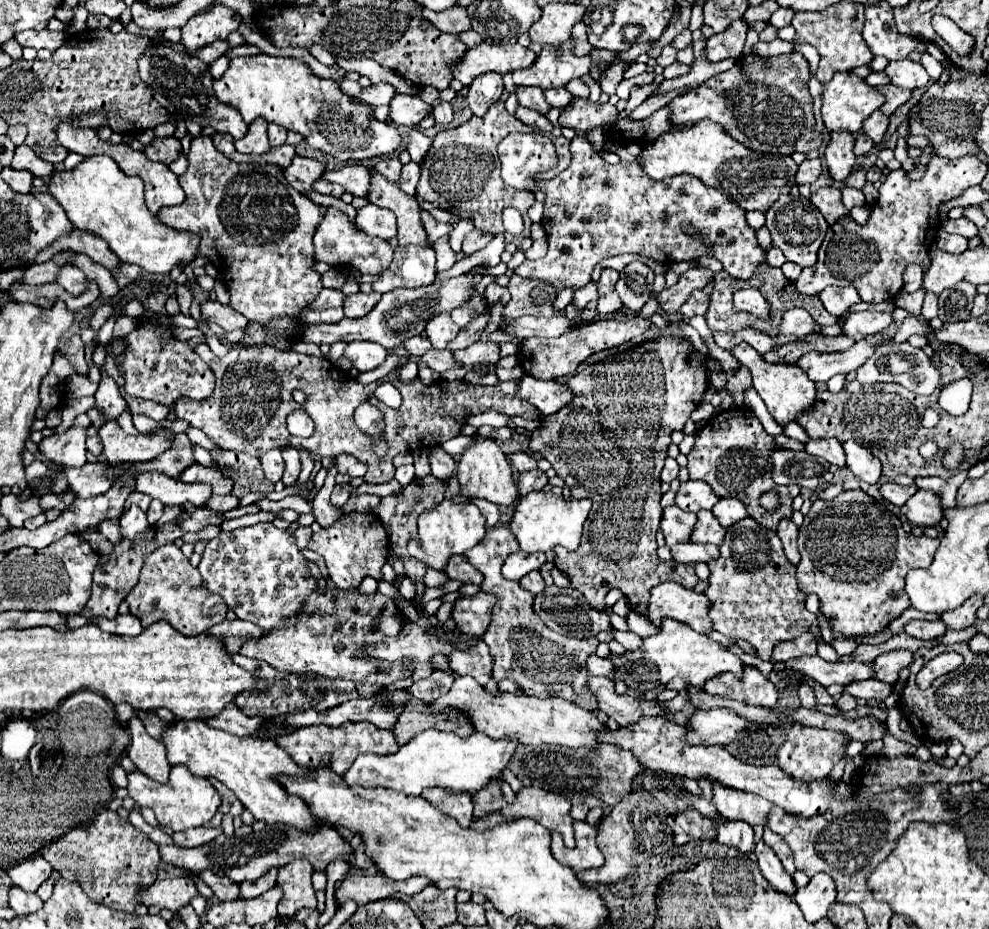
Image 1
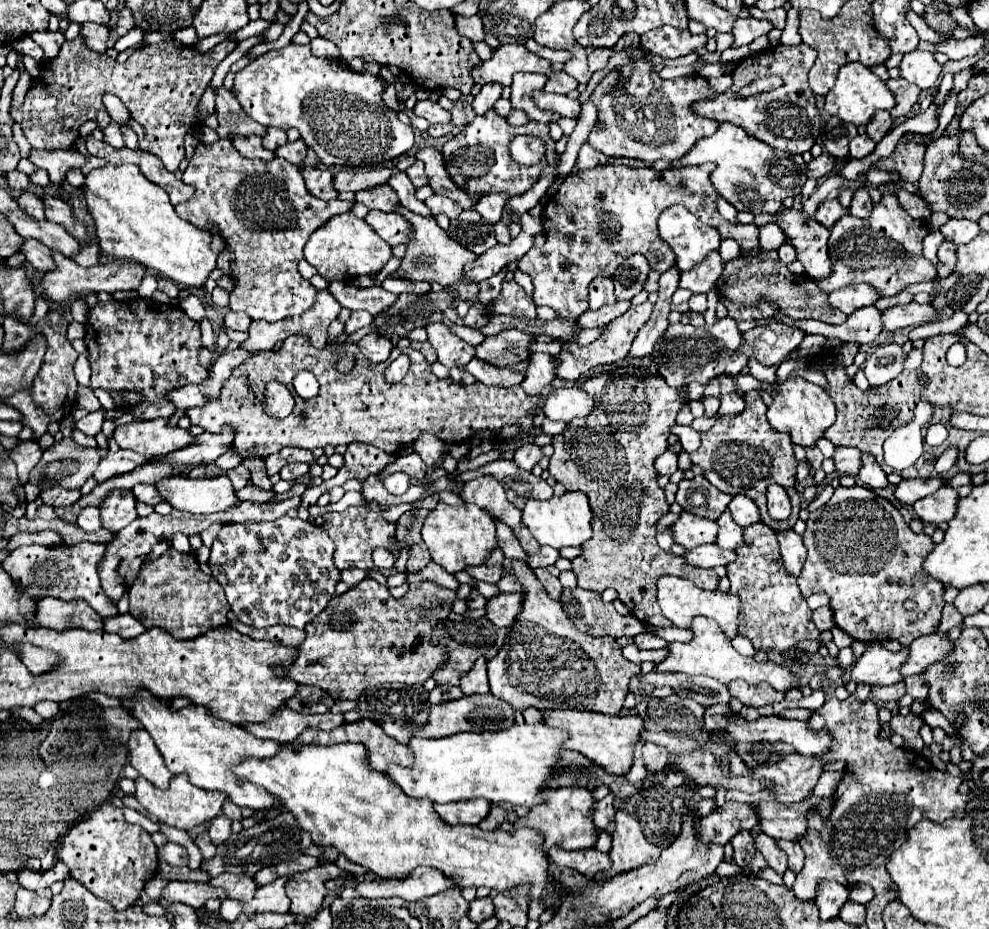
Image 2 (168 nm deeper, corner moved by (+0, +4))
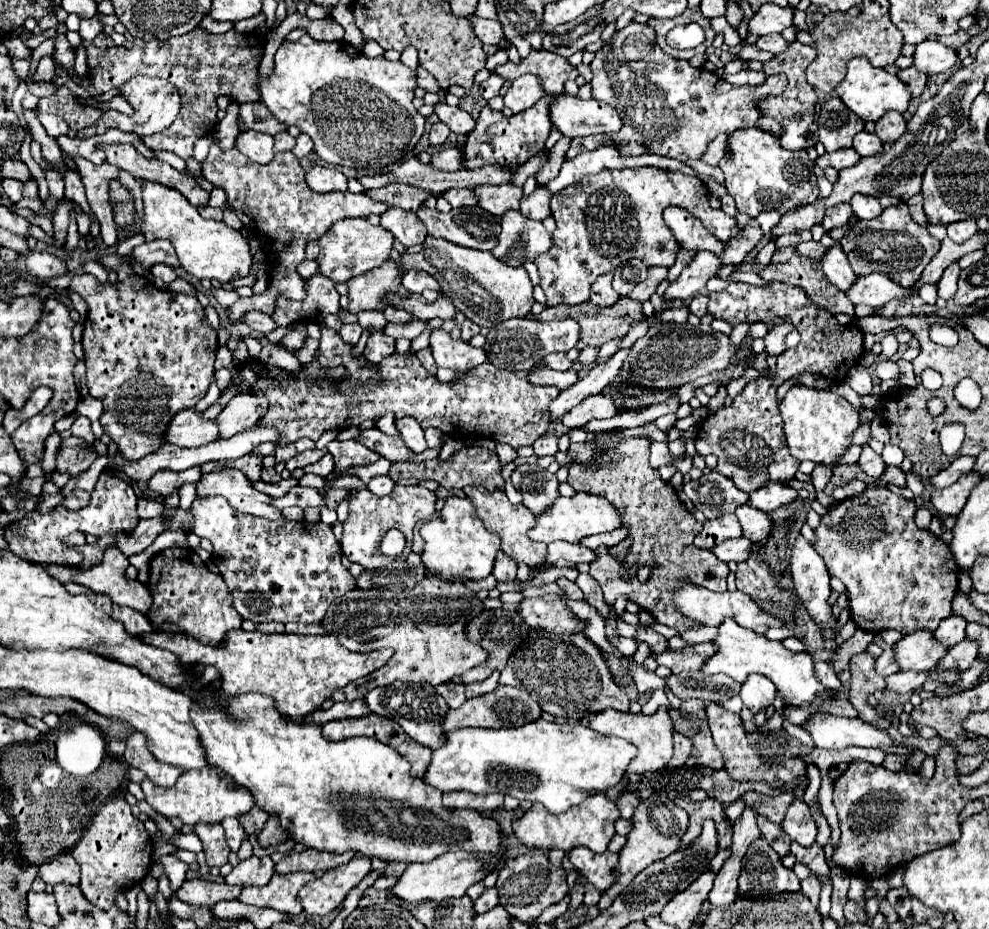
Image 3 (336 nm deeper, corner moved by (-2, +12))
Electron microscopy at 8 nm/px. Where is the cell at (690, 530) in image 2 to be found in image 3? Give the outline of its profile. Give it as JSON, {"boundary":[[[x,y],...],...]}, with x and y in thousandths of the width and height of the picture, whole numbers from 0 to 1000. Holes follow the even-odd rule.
{"boundary":[[[741,553],[727,555],[723,560],[713,560],[709,573],[703,577],[703,586],[707,590],[719,590],[733,579],[747,579],[749,566]]]}

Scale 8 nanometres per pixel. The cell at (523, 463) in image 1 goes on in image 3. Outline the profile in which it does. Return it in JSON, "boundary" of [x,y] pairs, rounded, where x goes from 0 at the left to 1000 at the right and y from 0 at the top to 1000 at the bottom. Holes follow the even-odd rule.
{"boundary":[[[555,467],[547,469],[547,471],[539,478],[539,484],[541,484],[541,491],[543,491],[543,493],[561,489],[561,487],[563,487],[563,469],[555,469]]]}

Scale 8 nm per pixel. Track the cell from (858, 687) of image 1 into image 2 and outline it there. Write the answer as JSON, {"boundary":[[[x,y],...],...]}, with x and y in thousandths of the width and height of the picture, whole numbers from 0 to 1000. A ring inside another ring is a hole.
{"boundary":[[[907,734],[901,738],[885,738],[881,743],[881,751],[889,756],[907,756],[915,747],[915,734]]]}

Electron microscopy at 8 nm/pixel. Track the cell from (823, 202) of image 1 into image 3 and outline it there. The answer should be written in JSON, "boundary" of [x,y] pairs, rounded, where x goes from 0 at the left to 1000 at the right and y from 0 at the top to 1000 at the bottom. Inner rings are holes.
{"boundary":[[[852,217],[850,222],[840,222],[836,228],[834,228],[834,235],[832,235],[832,245],[834,248],[840,248],[840,245],[846,245],[846,243],[854,243],[860,235],[862,226],[856,217]]]}

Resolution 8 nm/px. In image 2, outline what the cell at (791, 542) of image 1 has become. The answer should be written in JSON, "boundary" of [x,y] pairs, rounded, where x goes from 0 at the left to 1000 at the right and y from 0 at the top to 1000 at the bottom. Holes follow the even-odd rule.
{"boundary":[[[794,571],[786,577],[788,581],[788,590],[790,590],[790,601],[792,601],[792,609],[800,620],[808,620],[812,605],[816,601],[814,588],[810,583],[810,577],[804,575],[802,571]]]}

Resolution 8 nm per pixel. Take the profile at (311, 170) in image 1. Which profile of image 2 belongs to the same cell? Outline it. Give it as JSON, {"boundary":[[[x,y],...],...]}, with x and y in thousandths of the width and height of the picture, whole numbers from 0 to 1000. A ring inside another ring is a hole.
{"boundary":[[[306,181],[304,187],[306,187],[306,192],[308,192],[310,205],[312,205],[319,213],[327,213],[327,215],[337,215],[337,213],[341,213],[341,205],[337,202],[337,185],[335,185],[335,183]]]}

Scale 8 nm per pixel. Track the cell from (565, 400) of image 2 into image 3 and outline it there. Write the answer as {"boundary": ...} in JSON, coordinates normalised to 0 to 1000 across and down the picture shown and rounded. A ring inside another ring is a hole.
{"boundary":[[[598,424],[594,426],[587,435],[583,435],[581,439],[577,439],[569,450],[567,454],[573,459],[573,461],[585,461],[587,456],[592,456],[594,452],[598,450],[618,450],[622,448],[626,441],[624,441],[624,435],[620,428],[616,426],[610,426],[610,424]]]}

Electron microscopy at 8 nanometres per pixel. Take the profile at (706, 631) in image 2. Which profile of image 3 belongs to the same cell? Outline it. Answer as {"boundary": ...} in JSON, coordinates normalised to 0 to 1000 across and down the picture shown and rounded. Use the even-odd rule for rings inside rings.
{"boundary":[[[733,665],[727,674],[725,687],[719,691],[723,695],[723,704],[713,710],[709,717],[709,723],[713,726],[735,726],[745,734],[751,734],[755,726],[765,723],[776,728],[790,747],[794,747],[794,760],[810,760],[812,756],[818,758],[824,753],[824,747],[830,747],[832,751],[844,749],[844,743],[836,743],[828,736],[828,732],[822,728],[822,710],[816,702],[800,702],[790,691],[780,691],[774,685],[763,682],[761,678],[749,676],[745,670]]]}

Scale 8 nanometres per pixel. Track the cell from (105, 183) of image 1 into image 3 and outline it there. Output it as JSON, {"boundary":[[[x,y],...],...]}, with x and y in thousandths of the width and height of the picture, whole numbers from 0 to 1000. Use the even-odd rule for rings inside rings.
{"boundary":[[[143,196],[145,207],[145,235],[141,252],[149,260],[167,256],[175,263],[183,288],[197,297],[197,299],[219,299],[221,304],[232,304],[234,297],[250,297],[254,288],[254,271],[250,256],[244,254],[244,250],[228,243],[225,239],[207,237],[201,233],[199,224],[193,222],[179,205],[173,205],[169,200],[157,198],[157,196]]]}

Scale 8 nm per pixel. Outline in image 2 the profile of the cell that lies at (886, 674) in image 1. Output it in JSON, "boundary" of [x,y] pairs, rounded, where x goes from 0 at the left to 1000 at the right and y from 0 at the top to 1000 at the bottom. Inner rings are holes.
{"boundary":[[[945,680],[933,687],[927,687],[919,695],[919,700],[921,704],[919,704],[917,715],[913,715],[913,728],[931,726],[939,715],[951,713],[964,700],[964,691],[958,687],[958,682]]]}

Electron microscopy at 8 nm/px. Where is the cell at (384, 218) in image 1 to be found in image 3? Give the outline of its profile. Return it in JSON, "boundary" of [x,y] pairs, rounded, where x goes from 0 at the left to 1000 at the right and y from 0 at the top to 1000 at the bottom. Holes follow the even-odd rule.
{"boundary":[[[393,224],[389,230],[385,230],[385,243],[389,248],[395,248],[395,252],[407,265],[426,263],[432,254],[430,241],[426,241],[426,237],[418,228],[405,224]]]}

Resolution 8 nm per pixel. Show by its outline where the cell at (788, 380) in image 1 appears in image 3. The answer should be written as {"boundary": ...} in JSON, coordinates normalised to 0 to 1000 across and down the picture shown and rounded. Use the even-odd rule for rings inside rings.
{"boundary":[[[812,413],[798,418],[796,426],[788,435],[788,441],[794,454],[794,469],[800,489],[804,493],[834,497],[838,502],[842,502],[844,493],[858,482],[858,467],[869,459],[869,443],[854,428],[840,420],[818,418]]]}

